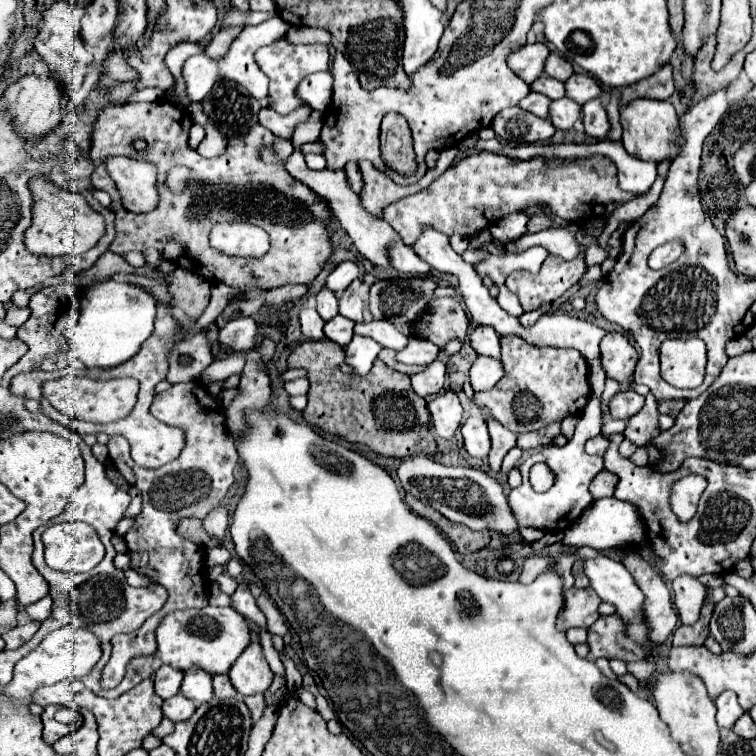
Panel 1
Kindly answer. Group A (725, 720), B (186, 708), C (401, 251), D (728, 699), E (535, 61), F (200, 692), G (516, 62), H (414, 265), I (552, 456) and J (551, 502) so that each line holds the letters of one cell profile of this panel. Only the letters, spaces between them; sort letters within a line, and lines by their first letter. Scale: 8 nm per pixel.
A D
B
C H
E G
F
I J

